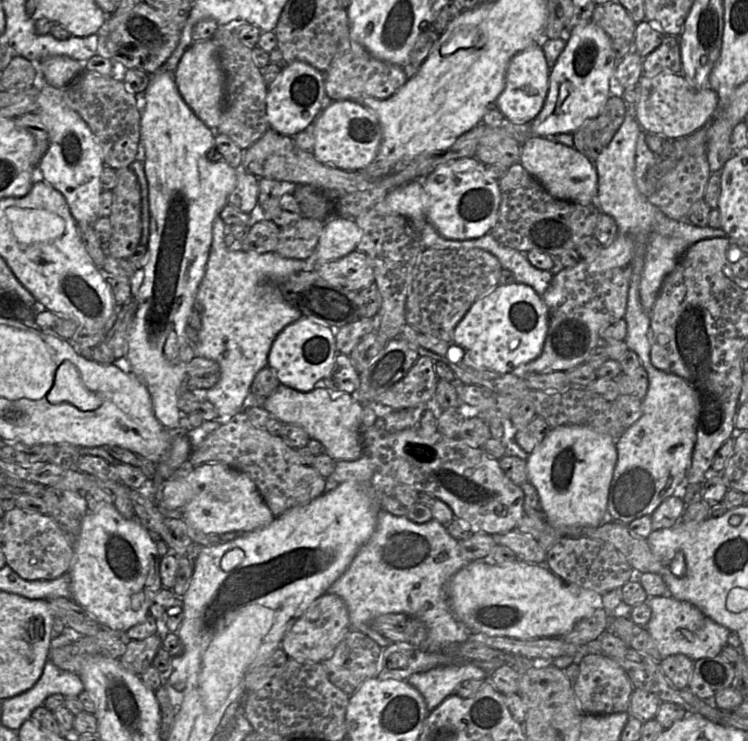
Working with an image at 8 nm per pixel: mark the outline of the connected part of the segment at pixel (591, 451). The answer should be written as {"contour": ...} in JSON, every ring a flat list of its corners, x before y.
{"contour":[[565,425,551,429,527,459,527,476,537,490,547,523,538,542,548,551,562,538,579,538,584,527,598,527,612,520,607,511,610,485,617,463,616,443,608,434,583,425]]}

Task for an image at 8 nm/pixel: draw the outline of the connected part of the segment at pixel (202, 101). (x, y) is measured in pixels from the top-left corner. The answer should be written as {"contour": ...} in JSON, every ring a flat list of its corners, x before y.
{"contour":[[212,39,194,42,181,57,174,72,178,91,194,114,210,129,219,125,223,110,224,74,218,47]]}

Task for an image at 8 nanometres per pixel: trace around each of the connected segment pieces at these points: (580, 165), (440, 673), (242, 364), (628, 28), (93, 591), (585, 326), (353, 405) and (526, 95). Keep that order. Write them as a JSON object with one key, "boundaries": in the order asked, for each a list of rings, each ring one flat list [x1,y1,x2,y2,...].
{"boundaries":[[[532,136,521,145,519,164,553,197,582,205,597,203,598,175,594,161,574,147,560,144,553,138]],[[462,661,412,674,407,682,423,695,431,712,447,697,456,694,461,683,471,679,489,681,489,674,470,661]],[[216,217,216,219,213,222,212,226,212,243,210,247,209,257,206,265,206,270,204,277,198,287,198,291,196,294,196,300,195,300,195,308,200,313,200,319,201,319,201,327,197,333,198,335,198,344,197,348,195,350,195,357,203,357,207,359,214,360,218,363,220,367,220,378,218,382,211,388,207,389,205,394,205,400,208,400,211,402,218,414,218,417,215,419,215,421,204,421,204,423,198,427,198,428,192,428,187,429,188,433,187,436,189,438,190,446,192,449,196,449,203,441,204,439,214,430,216,430,220,424,226,422,231,417,233,417,235,414,241,412,244,408,244,400,247,397,247,395,250,393,250,386,253,382,253,379,255,378,256,374,263,369,264,367,268,366,268,354,271,349,272,343,277,337,277,335,289,324,297,321,299,318,302,317,302,314,299,310,295,309,294,307,290,306,282,297,280,291,276,288,267,288,262,284,263,280,267,278,287,278,290,274,298,272,298,271,313,271,315,264,311,262,311,260,297,260,297,259,291,259,286,258,281,255,279,255,276,252,268,252,259,254,256,252,246,252,246,251,232,251,229,250,225,244,225,235,226,235,226,224,220,217]],[[618,1,597,4,591,21,603,29,611,39,634,40,636,23]],[[114,504,88,512,73,546,70,568,71,599,80,604,103,628,126,632,142,623,157,592,163,588,160,556,150,531,137,519,126,519]],[[619,233,592,261,582,259,574,267,564,267,556,273,542,295,549,316,543,350,536,359,517,367,512,374,525,378,530,374,567,371,585,363,598,346,601,332,625,316,633,259,632,237]],[[279,384,267,396,262,407,283,423,294,424,305,430,311,439,319,441,335,461,353,461,362,454,360,425,363,406,351,394,325,387,310,392,299,392]],[[538,44,514,55,507,67,505,85,495,103,509,121,529,124,541,111,549,89,549,71,544,52]]]}

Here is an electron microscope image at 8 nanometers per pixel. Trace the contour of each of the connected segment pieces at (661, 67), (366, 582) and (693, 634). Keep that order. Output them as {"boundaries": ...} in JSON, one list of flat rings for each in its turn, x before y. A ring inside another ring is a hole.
{"boundaries":[[[664,35,662,43,643,58,643,76,661,72,682,73,679,36]],[[381,509,374,533,359,549,348,568,331,585,327,593,334,593,344,600,351,629,365,633,383,648,394,642,373,630,370,621,382,614,405,613,418,617,428,629,428,637,418,646,419,649,448,653,454,646,468,641,472,633,454,615,448,597,451,578,468,563,462,556,459,544,459,541,449,534,447,528,435,519,426,523,415,523,406,516,394,516]],[[649,597,646,602,651,608,651,618,645,628,656,643,663,658,684,654,693,661,717,656,725,645,730,630,710,619,699,608,687,601,669,597]]]}

